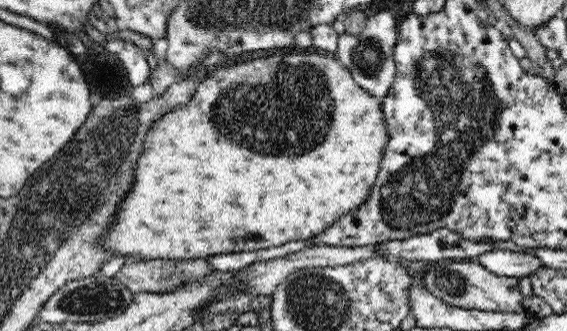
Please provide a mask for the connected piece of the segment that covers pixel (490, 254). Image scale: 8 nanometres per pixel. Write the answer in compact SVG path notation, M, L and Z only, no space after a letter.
M494 248L473 258L486 267L491 273L503 277L523 278L536 272L536 269L547 268L533 254L523 251L499 250Z

